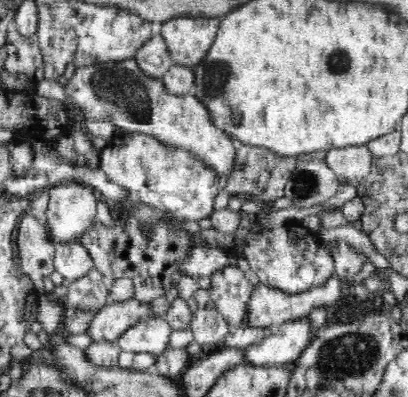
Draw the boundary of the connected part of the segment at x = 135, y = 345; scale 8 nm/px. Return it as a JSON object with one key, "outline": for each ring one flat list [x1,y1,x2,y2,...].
{"outline":[[151,317,127,329,116,342,122,351,151,353,157,357,170,347,173,330,165,317]]}

